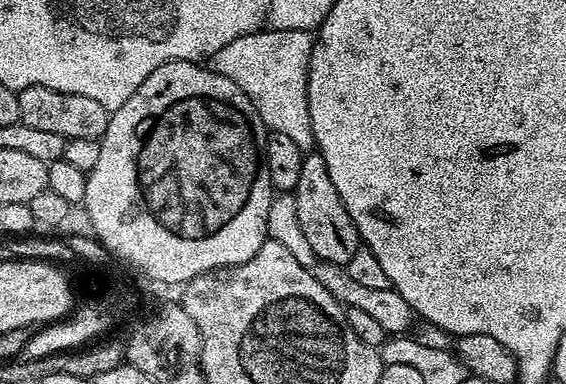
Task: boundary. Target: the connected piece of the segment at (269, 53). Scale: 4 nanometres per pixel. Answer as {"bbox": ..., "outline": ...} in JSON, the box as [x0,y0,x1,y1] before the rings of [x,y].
{"bbox":[207,29,315,151],"outline":[[[264,29],[231,39],[227,47],[219,47],[219,51],[215,51],[215,55],[207,61],[208,68],[231,79],[231,83],[235,83],[235,87],[251,99],[251,107],[259,111],[259,119],[263,119],[269,133],[288,135],[295,142],[295,147],[303,151],[312,150],[315,145],[307,99],[314,40],[314,34],[310,31]]]}

